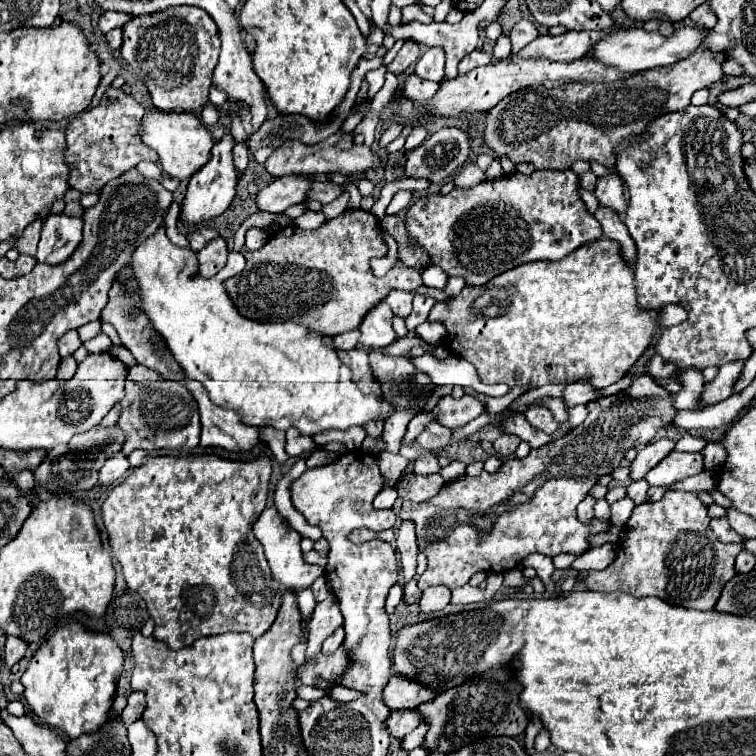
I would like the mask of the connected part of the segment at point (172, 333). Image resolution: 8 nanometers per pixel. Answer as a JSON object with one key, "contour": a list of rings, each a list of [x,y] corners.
{"contour":[[[160,229],[134,251],[132,259],[118,271],[116,279],[120,285],[126,285],[124,279],[128,273],[134,275],[138,283],[136,291],[140,295],[140,311],[146,313],[150,327],[166,341],[172,357],[178,365],[182,365],[184,375],[200,381],[214,405],[236,411],[246,425],[274,427],[280,431],[296,427],[304,435],[312,435],[332,427],[348,429],[352,425],[368,425],[370,421],[386,421],[390,411],[394,411],[394,403],[386,399],[384,391],[362,393],[352,381],[352,371],[340,361],[338,353],[324,335],[294,321],[258,323],[238,313],[228,291],[224,289],[224,281],[240,273],[244,263],[244,257],[238,251],[232,251],[226,267],[218,275],[204,279],[198,271],[196,253],[174,245]]]}

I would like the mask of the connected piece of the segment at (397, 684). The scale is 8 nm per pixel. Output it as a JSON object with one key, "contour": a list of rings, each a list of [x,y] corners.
{"contour":[[[392,675],[384,689],[384,701],[390,709],[416,709],[434,697],[436,693],[428,691],[428,687],[418,685],[418,681],[404,675]]]}

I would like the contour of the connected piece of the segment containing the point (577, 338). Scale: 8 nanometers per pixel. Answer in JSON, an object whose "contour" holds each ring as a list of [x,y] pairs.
{"contour":[[[610,239],[586,243],[560,261],[532,261],[514,267],[482,287],[468,285],[448,303],[436,303],[428,319],[446,325],[446,345],[476,367],[482,383],[506,383],[510,387],[586,379],[594,387],[608,387],[620,381],[658,337],[658,311],[638,307],[634,269],[622,257],[620,245]]]}

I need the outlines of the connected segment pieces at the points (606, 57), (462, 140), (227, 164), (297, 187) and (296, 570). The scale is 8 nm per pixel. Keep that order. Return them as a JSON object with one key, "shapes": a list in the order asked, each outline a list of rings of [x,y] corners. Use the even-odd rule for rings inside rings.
{"shapes":[[[[686,25],[676,29],[670,37],[664,37],[656,31],[648,33],[642,27],[632,27],[628,31],[618,31],[608,35],[606,39],[602,39],[592,53],[588,53],[588,57],[594,57],[602,63],[610,63],[618,69],[624,69],[628,73],[640,73],[646,69],[656,69],[656,67],[666,67],[666,65],[674,65],[674,61],[682,61],[686,57],[690,57],[694,51],[704,47],[704,39],[708,37],[708,29],[696,27],[696,25]]],[[[444,127],[408,153],[404,175],[444,183],[466,163],[468,151],[468,135],[456,127]]],[[[230,131],[224,133],[224,137],[212,149],[212,159],[190,179],[186,199],[182,203],[182,221],[184,223],[210,221],[230,207],[230,203],[236,195],[236,183],[240,179],[240,171],[234,167],[234,159],[232,159],[234,145],[236,145],[236,141],[234,141],[232,133]]],[[[284,175],[274,179],[270,185],[262,187],[256,203],[258,209],[262,211],[270,211],[270,213],[282,213],[292,205],[304,203],[308,191],[312,189],[312,181],[308,179],[308,175]]],[[[268,505],[262,515],[258,517],[258,521],[254,523],[254,537],[262,543],[264,547],[264,555],[266,555],[266,561],[272,569],[272,577],[276,581],[280,581],[284,587],[288,589],[294,589],[294,591],[300,591],[304,589],[306,585],[314,583],[324,571],[318,569],[316,565],[308,565],[304,559],[302,559],[302,551],[300,551],[300,539],[302,535],[298,531],[294,531],[278,513],[278,509],[274,505]]]]}

